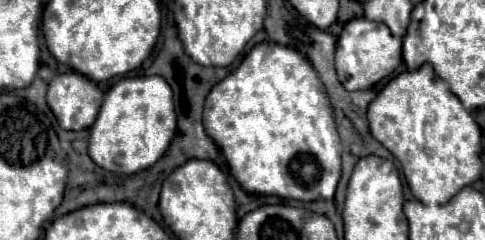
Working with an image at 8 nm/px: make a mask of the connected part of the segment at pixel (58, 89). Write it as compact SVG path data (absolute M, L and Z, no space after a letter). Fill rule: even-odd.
M75 71L55 75L47 89L47 105L57 115L59 125L73 131L93 125L101 99L103 91L97 83Z

